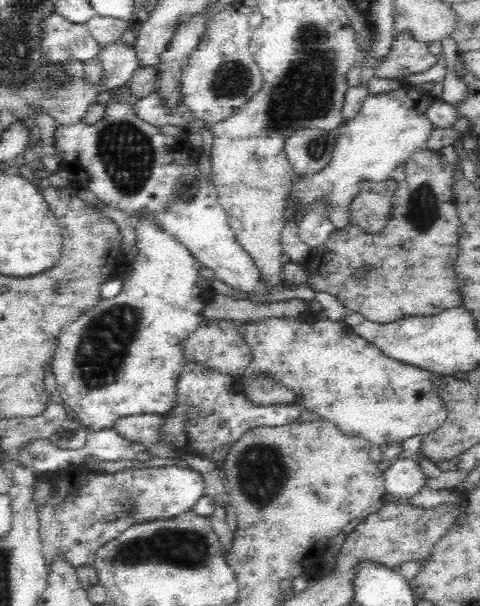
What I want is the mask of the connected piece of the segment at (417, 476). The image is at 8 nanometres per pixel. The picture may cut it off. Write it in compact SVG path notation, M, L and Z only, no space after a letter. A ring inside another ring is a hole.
M411 457L397 458L384 472L384 487L388 495L411 499L426 485L422 471Z

